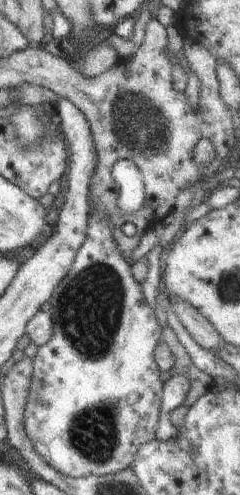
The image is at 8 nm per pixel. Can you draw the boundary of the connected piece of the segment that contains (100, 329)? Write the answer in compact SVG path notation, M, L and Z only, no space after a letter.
M94 207L88 216L86 240L48 302L53 320L52 338L38 347L33 359L23 412L23 425L35 453L60 474L75 479L132 468L138 449L155 439L163 395L162 372L154 358L156 345L163 336L154 309L146 303L142 286L131 273L131 263L116 244L107 212Z

